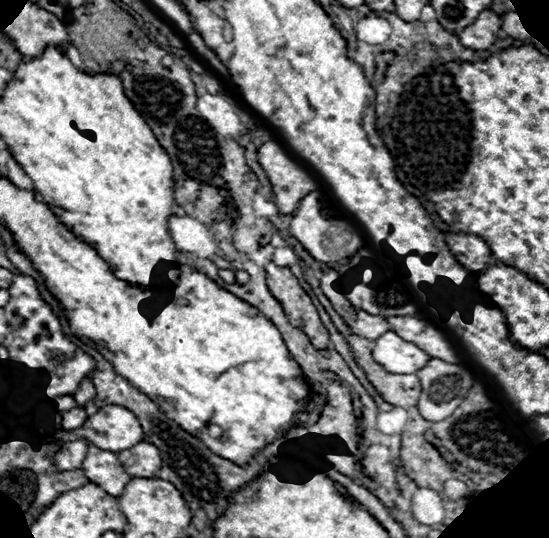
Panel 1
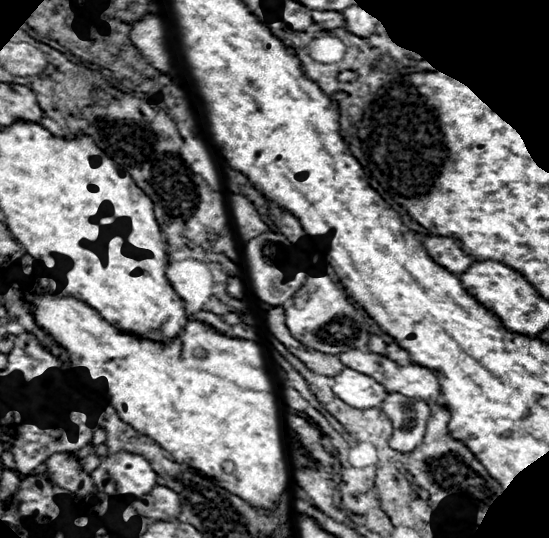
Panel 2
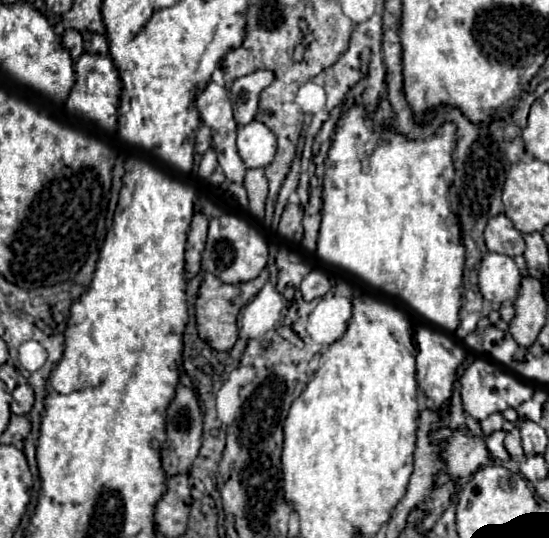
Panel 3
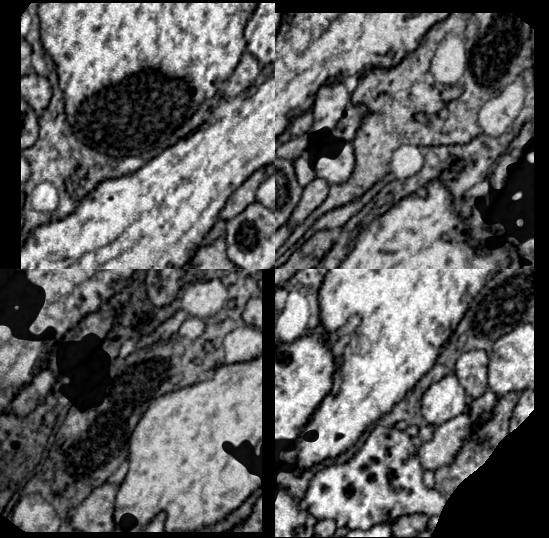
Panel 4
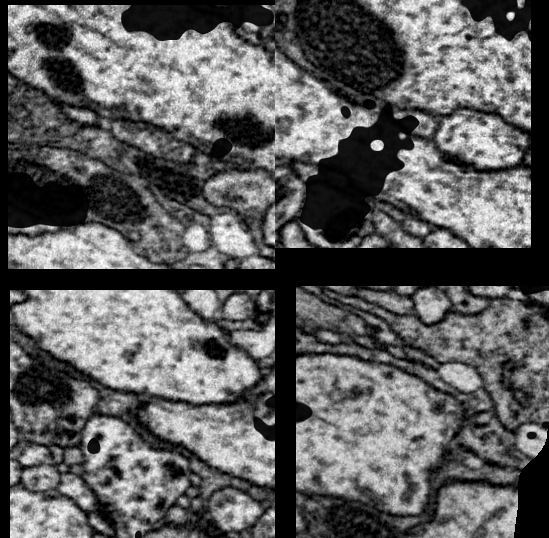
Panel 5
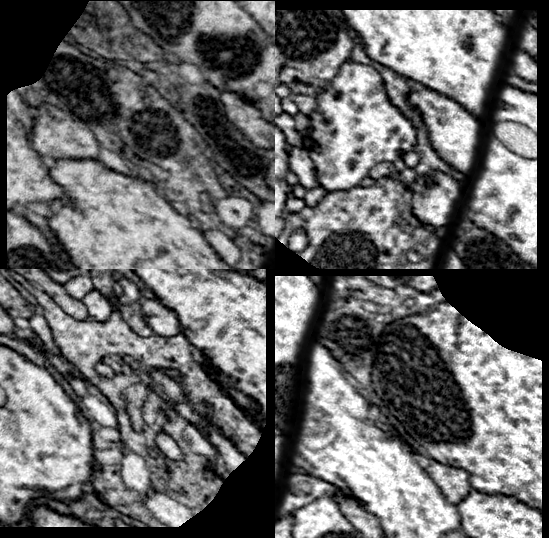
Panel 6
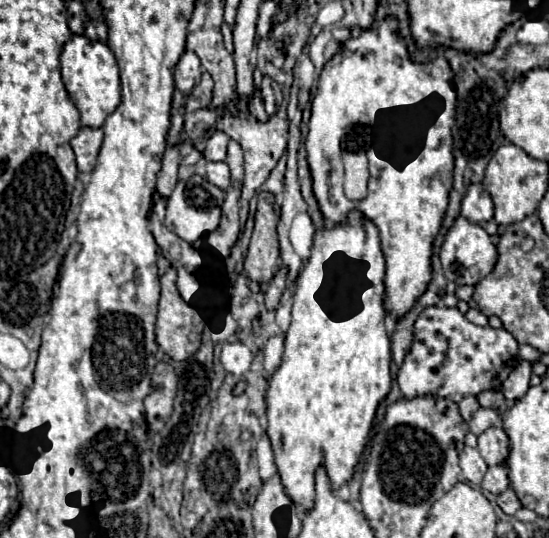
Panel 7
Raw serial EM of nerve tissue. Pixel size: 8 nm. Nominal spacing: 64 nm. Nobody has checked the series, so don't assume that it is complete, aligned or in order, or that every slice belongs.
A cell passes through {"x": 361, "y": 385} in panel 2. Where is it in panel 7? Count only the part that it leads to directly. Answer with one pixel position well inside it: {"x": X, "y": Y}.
{"x": 217, "y": 149}

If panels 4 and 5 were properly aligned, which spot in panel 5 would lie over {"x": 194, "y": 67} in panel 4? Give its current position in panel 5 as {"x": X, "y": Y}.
{"x": 406, "y": 76}

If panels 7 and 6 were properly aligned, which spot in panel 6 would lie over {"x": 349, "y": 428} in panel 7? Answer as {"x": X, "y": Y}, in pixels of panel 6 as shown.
{"x": 102, "y": 258}

